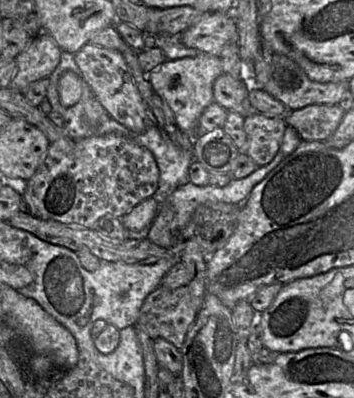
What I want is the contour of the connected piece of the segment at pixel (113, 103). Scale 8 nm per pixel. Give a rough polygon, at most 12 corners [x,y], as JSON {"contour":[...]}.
{"contour":[[88,42],[80,76],[113,119],[153,125],[122,52]]}

